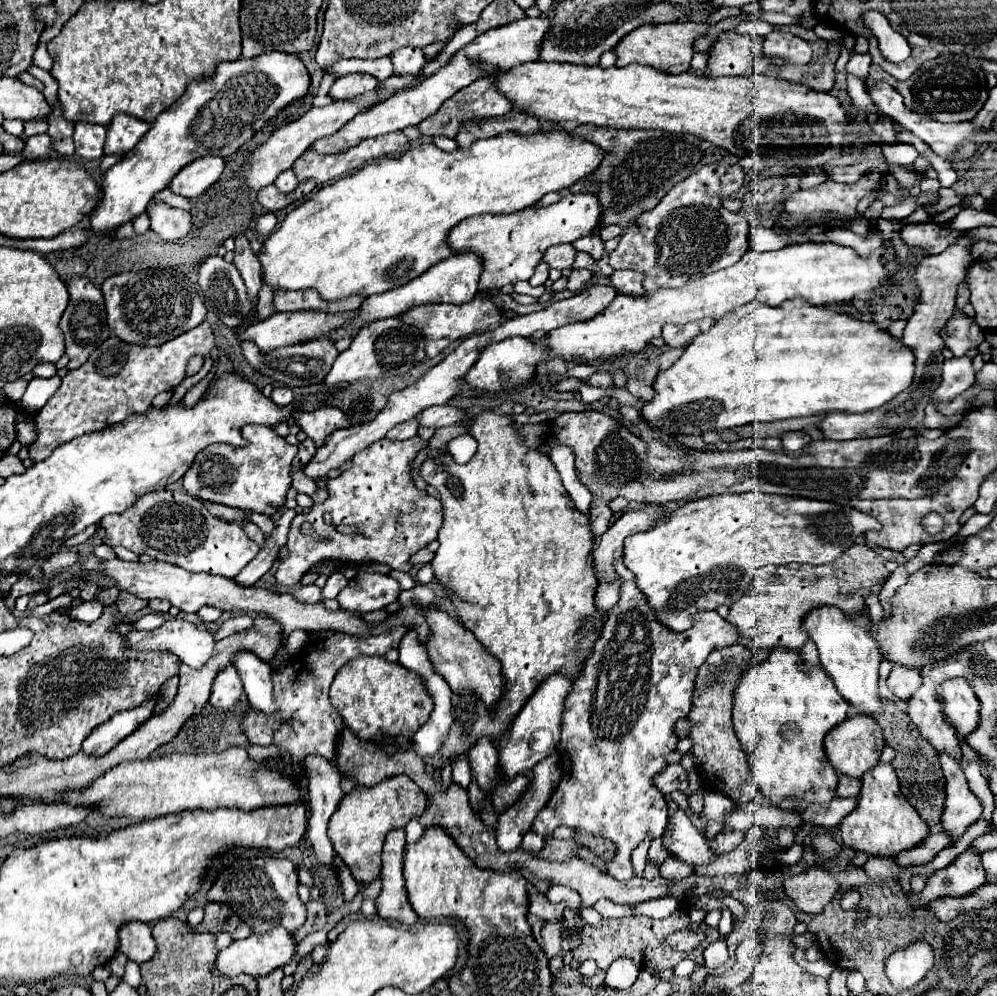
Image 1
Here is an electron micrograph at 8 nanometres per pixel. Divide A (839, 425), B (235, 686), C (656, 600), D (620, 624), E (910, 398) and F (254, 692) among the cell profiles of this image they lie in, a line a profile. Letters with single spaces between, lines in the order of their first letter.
A E
B
C
D
F

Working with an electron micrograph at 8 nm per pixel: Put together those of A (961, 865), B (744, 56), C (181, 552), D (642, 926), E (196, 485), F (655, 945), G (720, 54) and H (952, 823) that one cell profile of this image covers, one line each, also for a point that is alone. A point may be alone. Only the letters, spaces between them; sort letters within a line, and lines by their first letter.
A
B G
C
D F
E
H

